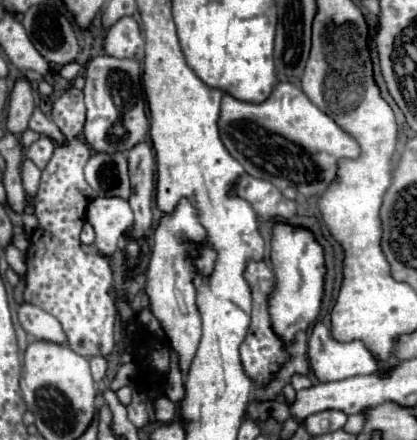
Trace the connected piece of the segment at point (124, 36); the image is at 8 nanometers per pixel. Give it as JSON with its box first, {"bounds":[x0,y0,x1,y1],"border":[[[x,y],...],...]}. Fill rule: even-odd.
{"bounds":[104,17,144,61],"border":[[[122,17],[104,35],[104,51],[112,57],[128,57],[134,61],[144,59],[144,39],[138,23],[132,17]]]}

